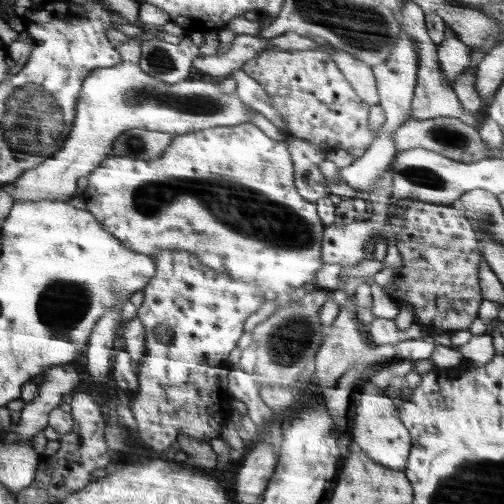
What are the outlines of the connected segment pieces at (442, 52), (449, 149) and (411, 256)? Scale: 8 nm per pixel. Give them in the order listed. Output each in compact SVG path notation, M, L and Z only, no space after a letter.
M453 33L452 36L445 36L445 40L437 45L441 70L449 81L452 81L451 85L470 67L470 55L472 55L470 46L464 45L456 38L457 35Z
M437 117L428 120L410 118L400 128L396 128L392 137L394 137L394 147L397 151L420 147L466 164L495 156L495 152L488 148L480 138L479 130L467 126L453 117Z
M418 199L412 200L404 213L403 228L395 244L402 256L404 266L398 268L394 282L384 288L384 293L400 306L404 300L414 313L416 322L429 336L446 340L450 334L468 330L472 318L476 320L480 298L478 286L478 268L482 264L482 256L478 252L478 236L468 217L452 205L434 204Z

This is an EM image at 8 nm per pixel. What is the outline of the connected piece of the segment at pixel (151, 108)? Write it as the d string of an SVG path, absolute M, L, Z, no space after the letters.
M124 62L115 68L102 68L96 70L87 80L79 102L79 116L76 118L74 130L64 148L58 154L46 160L38 168L25 172L22 180L16 184L8 184L6 193L14 198L14 202L20 200L40 201L42 199L58 199L71 201L78 191L78 180L82 176L89 177L100 168L100 165L114 150L116 139L120 138L124 131L143 128L146 130L158 130L169 132L176 136L190 132L203 131L214 127L238 126L243 123L251 123L252 116L257 111L246 105L237 91L226 93L222 91L221 82L211 80L186 80L179 84L167 84L158 81L143 72L140 65Z

